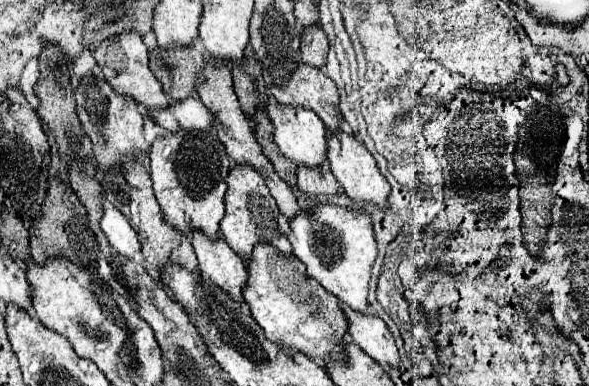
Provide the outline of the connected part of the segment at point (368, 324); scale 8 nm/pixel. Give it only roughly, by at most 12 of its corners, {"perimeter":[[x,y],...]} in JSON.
{"perimeter":[[347,312],[351,338],[385,368],[401,366],[395,338],[377,316]]}

